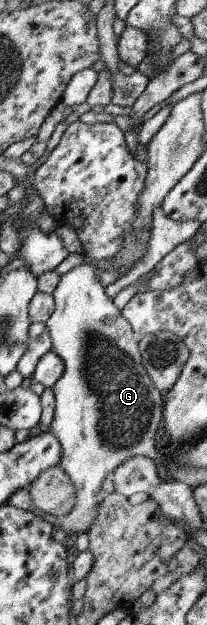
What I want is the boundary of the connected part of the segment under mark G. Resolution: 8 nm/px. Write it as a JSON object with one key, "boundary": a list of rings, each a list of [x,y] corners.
{"boundary":[[[85,251],[80,255],[87,259],[60,276],[55,290],[51,293],[54,300],[53,314],[44,324],[47,327],[52,349],[50,350],[62,362],[61,377],[52,386],[54,407],[49,433],[59,443],[61,449],[60,469],[67,475],[74,488],[73,508],[63,516],[53,517],[33,507],[31,513],[41,517],[52,526],[63,530],[65,534],[81,535],[86,533],[98,517],[100,507],[95,495],[103,481],[114,473],[126,460],[136,456],[147,457],[150,461],[159,458],[155,451],[155,431],[162,422],[163,396],[152,385],[141,364],[138,343],[133,339],[133,331],[129,323],[112,300],[105,295],[105,289],[99,282],[94,261]]]}

